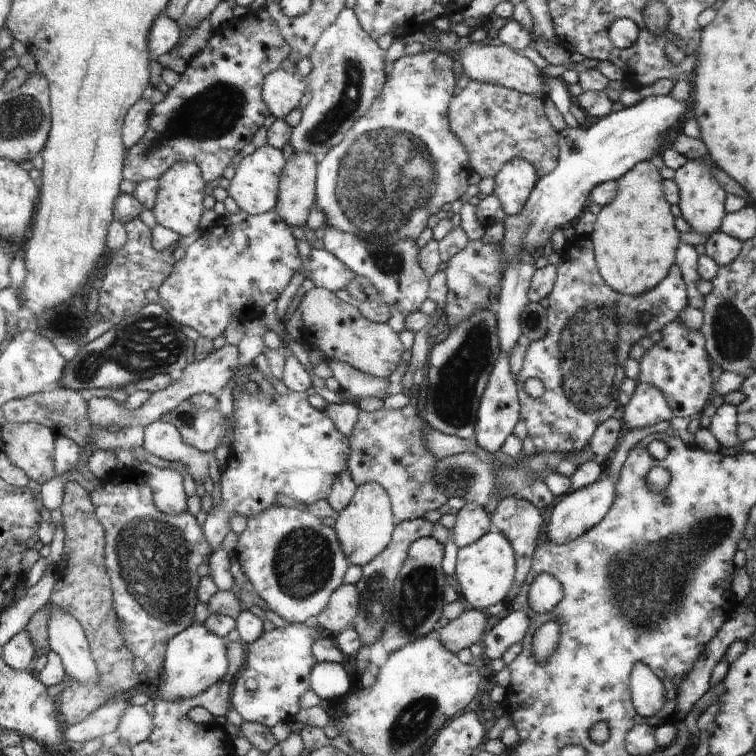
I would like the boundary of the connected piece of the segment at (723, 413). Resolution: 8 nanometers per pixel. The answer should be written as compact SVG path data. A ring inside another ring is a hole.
M723 400L723 404L713 412L713 416L709 418L709 432L715 436L715 440L719 442L719 446L739 446L739 438L737 438L737 406L731 406Z

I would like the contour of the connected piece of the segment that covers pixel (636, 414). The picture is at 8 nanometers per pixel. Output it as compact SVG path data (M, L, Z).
M637 382L631 400L621 412L625 430L653 426L657 422L667 422L669 418L673 418L673 410L667 404L665 394L651 382Z

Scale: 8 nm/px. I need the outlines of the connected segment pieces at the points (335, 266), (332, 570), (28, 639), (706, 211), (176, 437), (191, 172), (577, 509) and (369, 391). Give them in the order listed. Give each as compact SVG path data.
M311 250L301 272L317 288L327 288L331 292L343 290L345 284L355 278L355 274L345 268L345 264L341 264L341 260L337 260L329 250Z
M277 506L261 514L259 518L253 518L251 522L247 522L247 530L239 536L237 562L243 574L253 584L255 594L267 602L271 612L283 616L289 624L303 624L311 616L319 618L321 612L329 608L333 592L343 586L343 576L351 566L335 534L337 532L333 532L331 526L325 526L321 518L315 516L311 510Z
M23 630L3 646L3 660L15 670L31 670L35 658L39 656L33 642L33 634Z
M687 160L681 168L675 170L673 176L677 190L679 190L679 210L681 210L681 218L691 226L691 232L701 232L711 236L713 232L719 230L721 220L725 218L727 212L723 212L723 186L717 182L711 162L705 160Z
M153 422L145 428L145 440L143 440L145 454L159 456L163 460L177 460L187 466L187 472L193 476L193 480L201 480L209 472L209 454L201 452L195 446L185 444L179 428L171 422Z
M193 162L173 164L173 168L169 168L169 172L165 172L159 178L159 198L157 198L157 208L153 210L159 226L167 226L181 236L189 236L195 230L199 230L201 222L203 222L203 216L207 212L203 208L205 184L207 182L203 178L203 170L201 170L199 164L193 164Z
M607 470L597 482L589 484L587 488L581 488L581 490L575 490L575 492L571 490L569 494L565 494L553 506L553 510L549 514L549 524L547 524L549 542L557 542L561 546L561 544L573 542L579 536L583 536L585 532L589 532L591 528L595 528L609 514L615 498L617 498L617 478L613 478L613 474L609 474Z
M327 360L327 366L333 374L333 378L337 380L339 388L343 394L347 396L361 396L361 398L383 398L383 390L387 388L389 380L383 380L383 378L377 378L377 376L369 376L345 362L333 362L333 360Z

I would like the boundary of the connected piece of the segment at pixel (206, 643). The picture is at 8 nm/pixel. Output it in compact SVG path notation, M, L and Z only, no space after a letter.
M205 622L193 624L191 628L187 628L179 636L175 636L167 648L165 674L161 676L161 682L157 682L161 700L173 702L173 700L195 698L199 694L205 694L209 688L213 688L217 682L221 682L221 678L229 672L231 658L227 656L227 652L229 652L227 638L213 632Z

